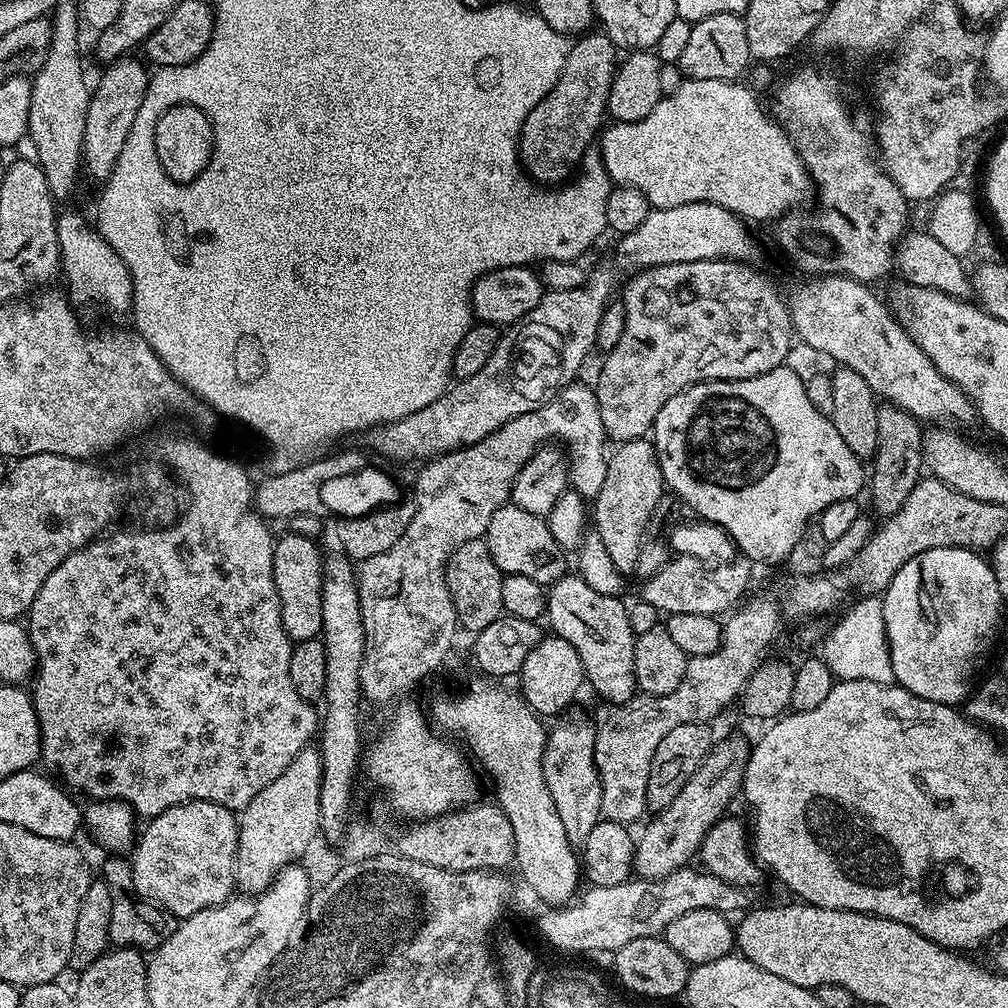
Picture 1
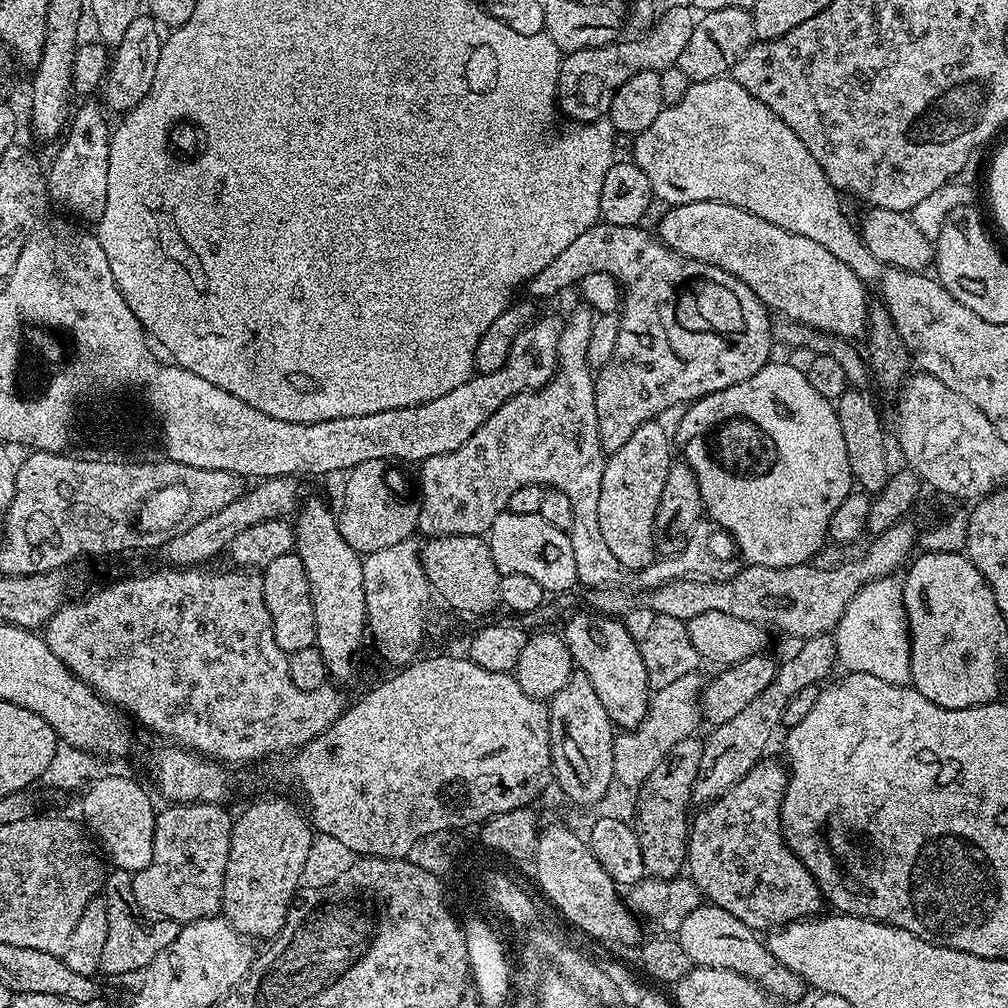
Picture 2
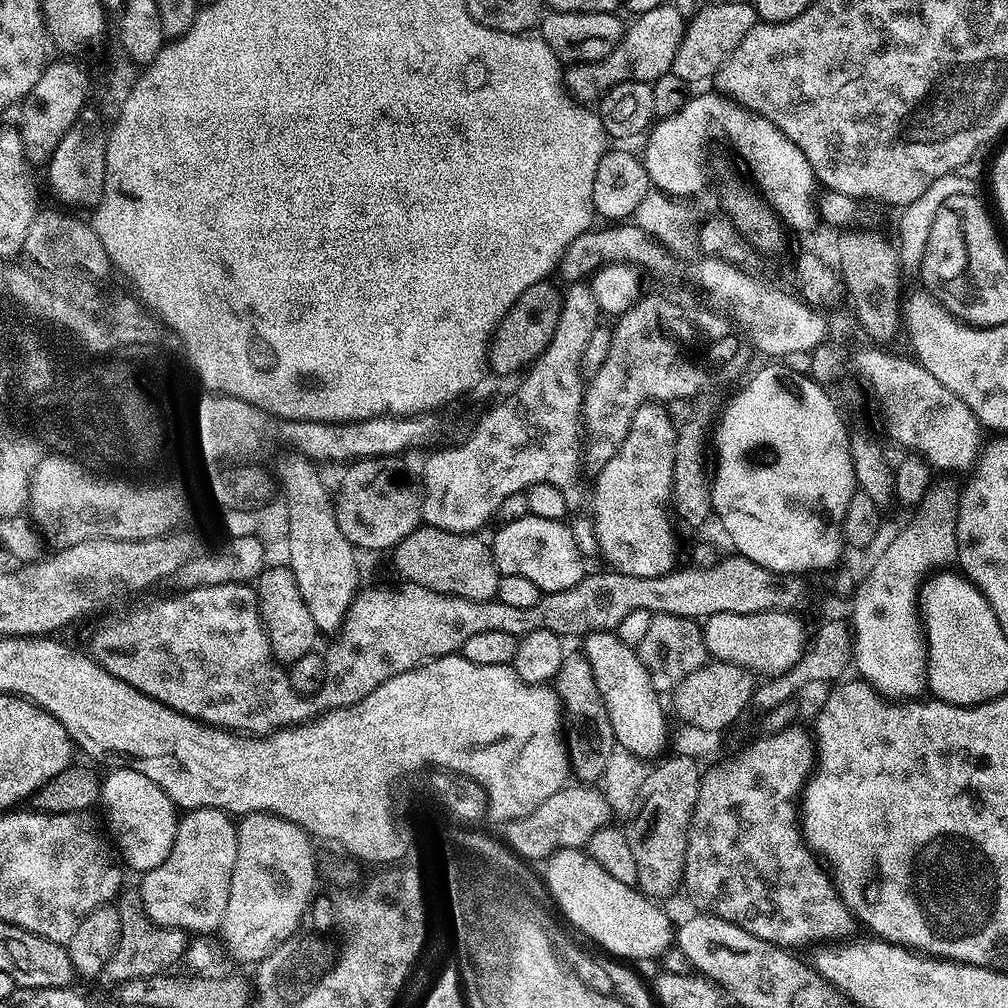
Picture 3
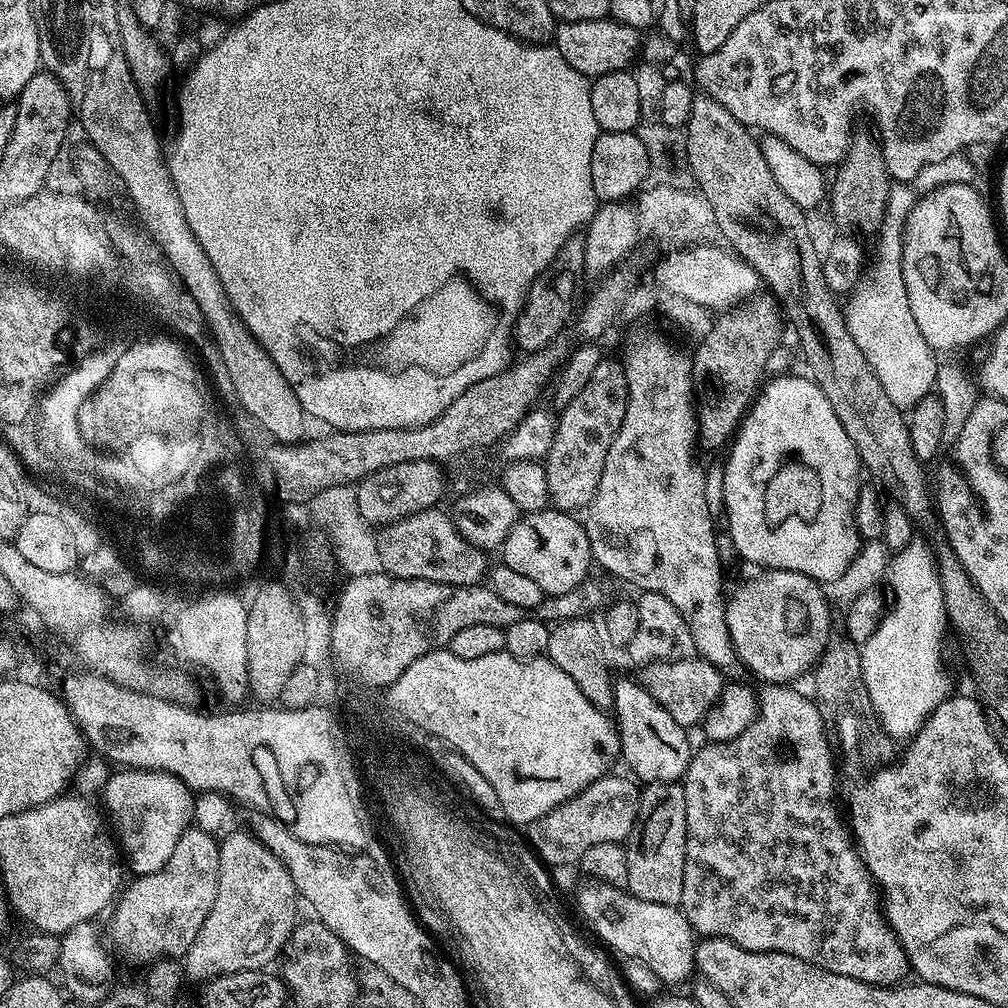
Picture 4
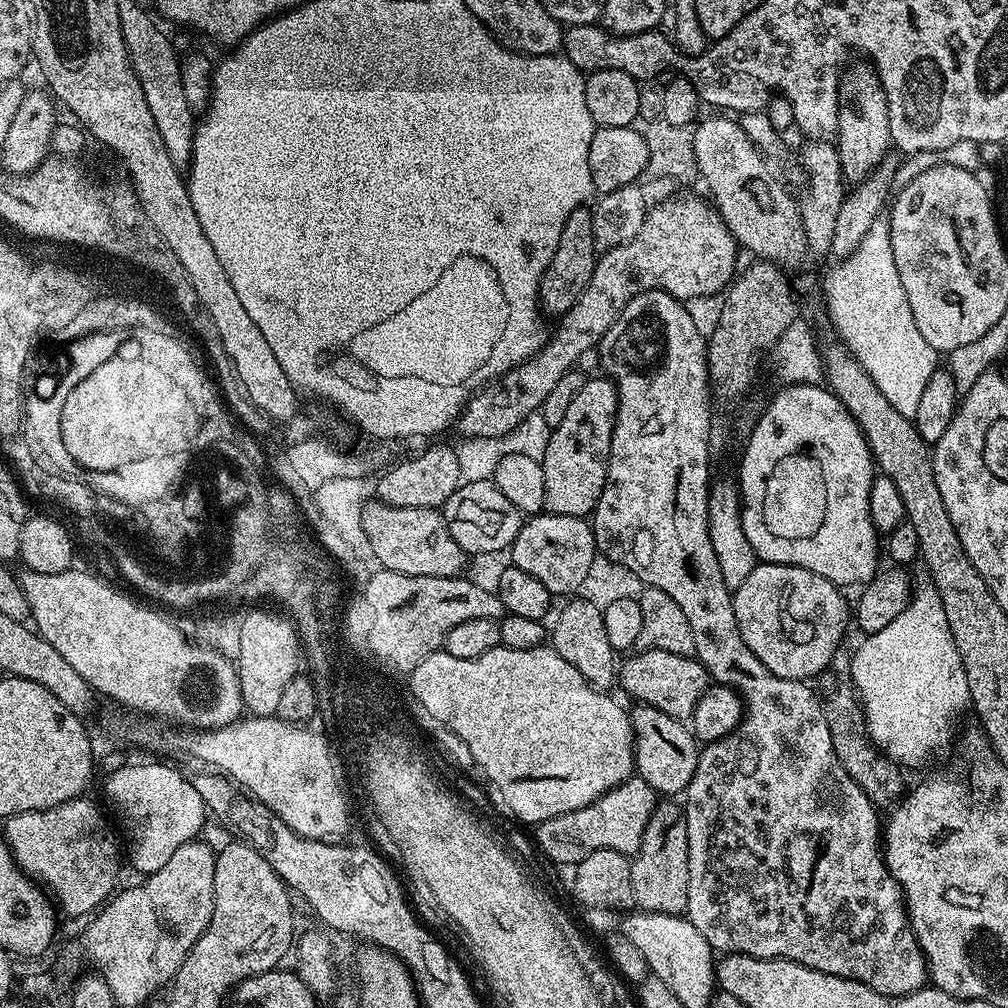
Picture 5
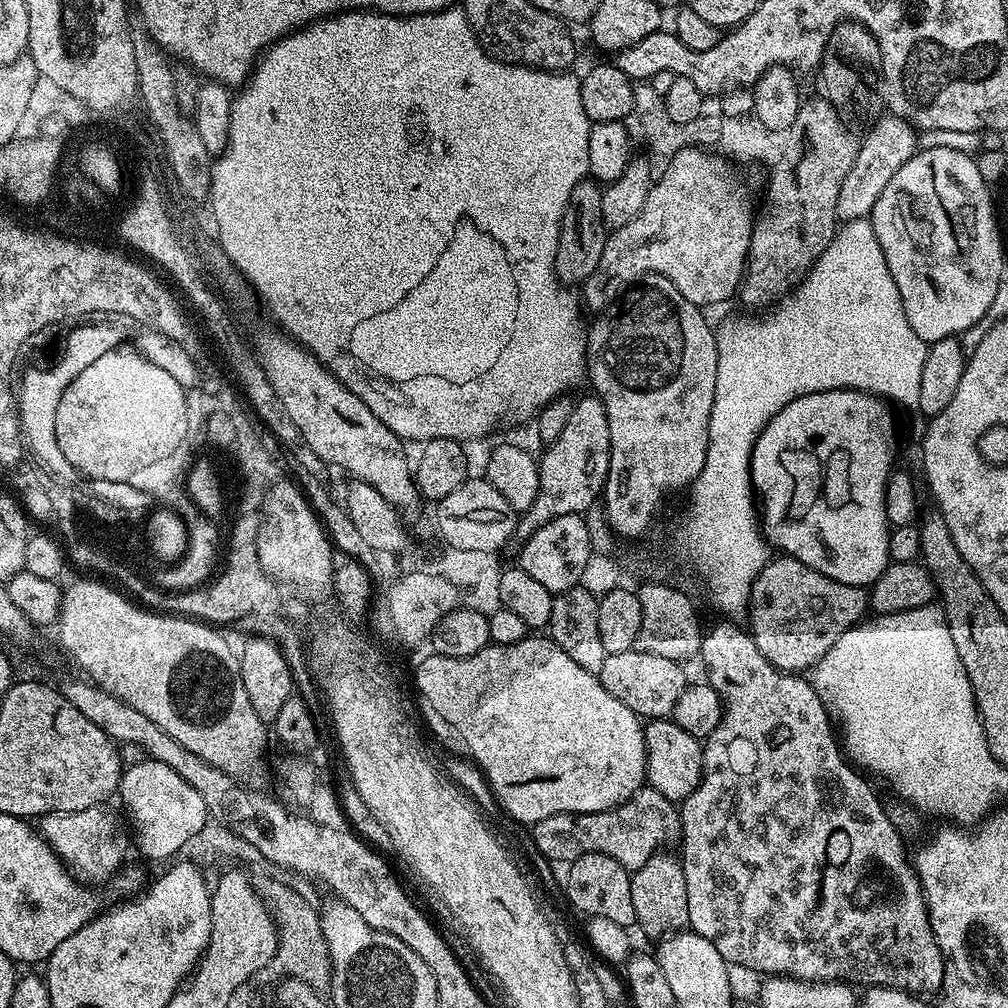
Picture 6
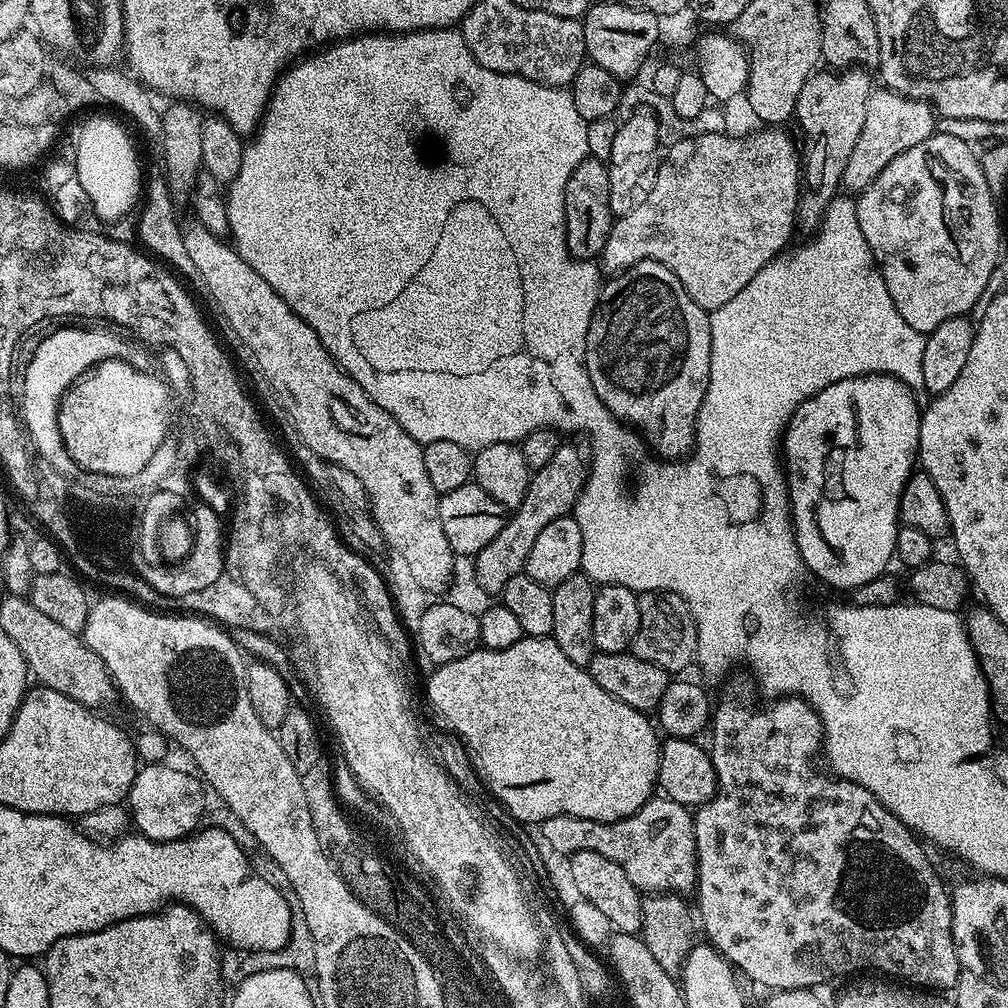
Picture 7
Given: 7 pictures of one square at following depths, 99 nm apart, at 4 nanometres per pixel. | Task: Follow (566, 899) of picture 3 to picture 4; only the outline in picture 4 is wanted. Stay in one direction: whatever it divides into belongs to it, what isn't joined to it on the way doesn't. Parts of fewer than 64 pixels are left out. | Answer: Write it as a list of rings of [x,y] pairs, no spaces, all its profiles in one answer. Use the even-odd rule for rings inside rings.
[[[592,878],[577,894],[580,912],[588,924],[609,944],[620,951],[621,957],[638,958],[662,982],[684,980],[695,971],[696,934],[683,911],[671,904],[646,902],[621,885],[608,884]]]

